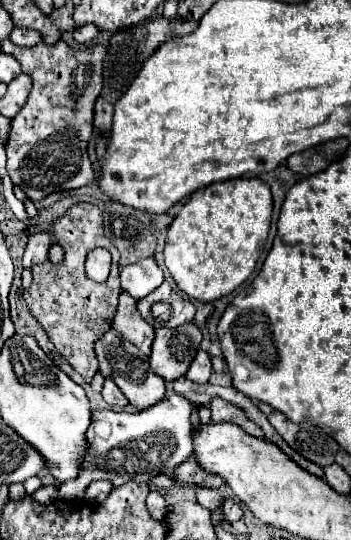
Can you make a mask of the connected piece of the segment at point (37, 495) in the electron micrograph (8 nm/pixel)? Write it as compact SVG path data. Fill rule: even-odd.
M53 485L42 486L33 494L33 497L41 504L51 504L58 499L58 488Z

